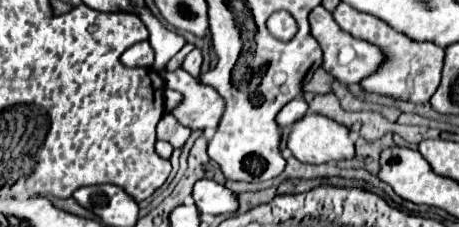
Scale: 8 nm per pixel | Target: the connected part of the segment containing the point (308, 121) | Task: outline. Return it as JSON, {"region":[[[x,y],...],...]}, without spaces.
{"region":[[[313,113],[303,115],[303,119],[293,125],[287,137],[287,147],[293,157],[303,163],[341,161],[355,155],[353,139],[347,127]]]}

